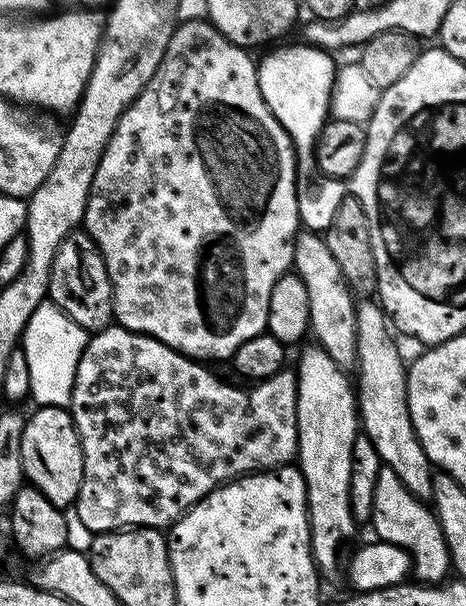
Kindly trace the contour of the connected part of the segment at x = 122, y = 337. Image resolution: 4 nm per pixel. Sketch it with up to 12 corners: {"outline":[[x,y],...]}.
{"outline":[[89,335],[70,411],[89,533],[167,529],[297,459],[296,373],[247,392]]}

